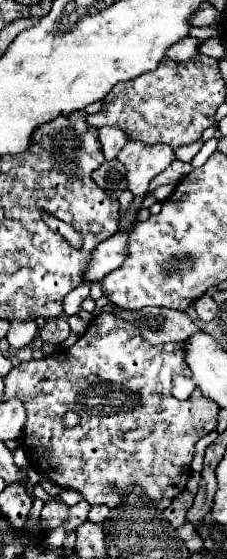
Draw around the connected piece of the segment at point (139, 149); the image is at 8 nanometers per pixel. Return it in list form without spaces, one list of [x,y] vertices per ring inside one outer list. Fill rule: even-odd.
[[[127,142],[117,156],[127,168],[127,186],[135,196],[145,196],[151,180],[161,174],[173,160],[175,150],[169,144]]]

